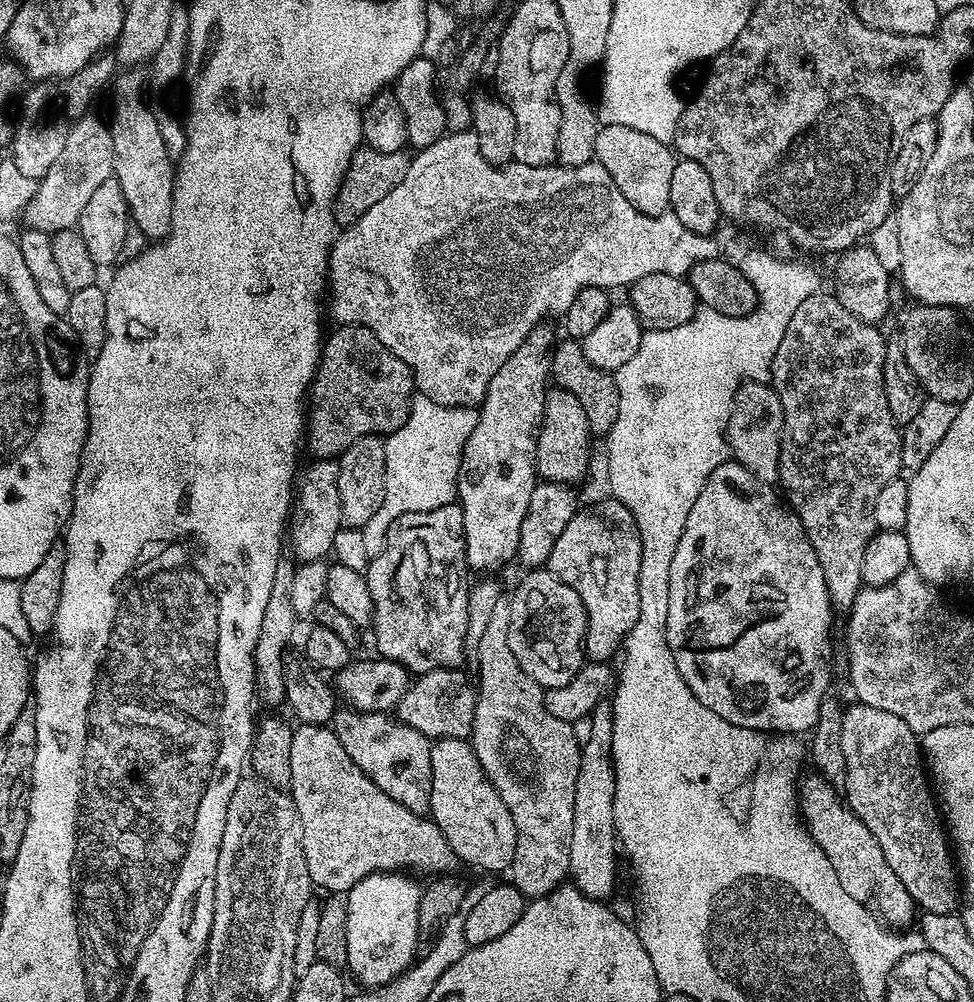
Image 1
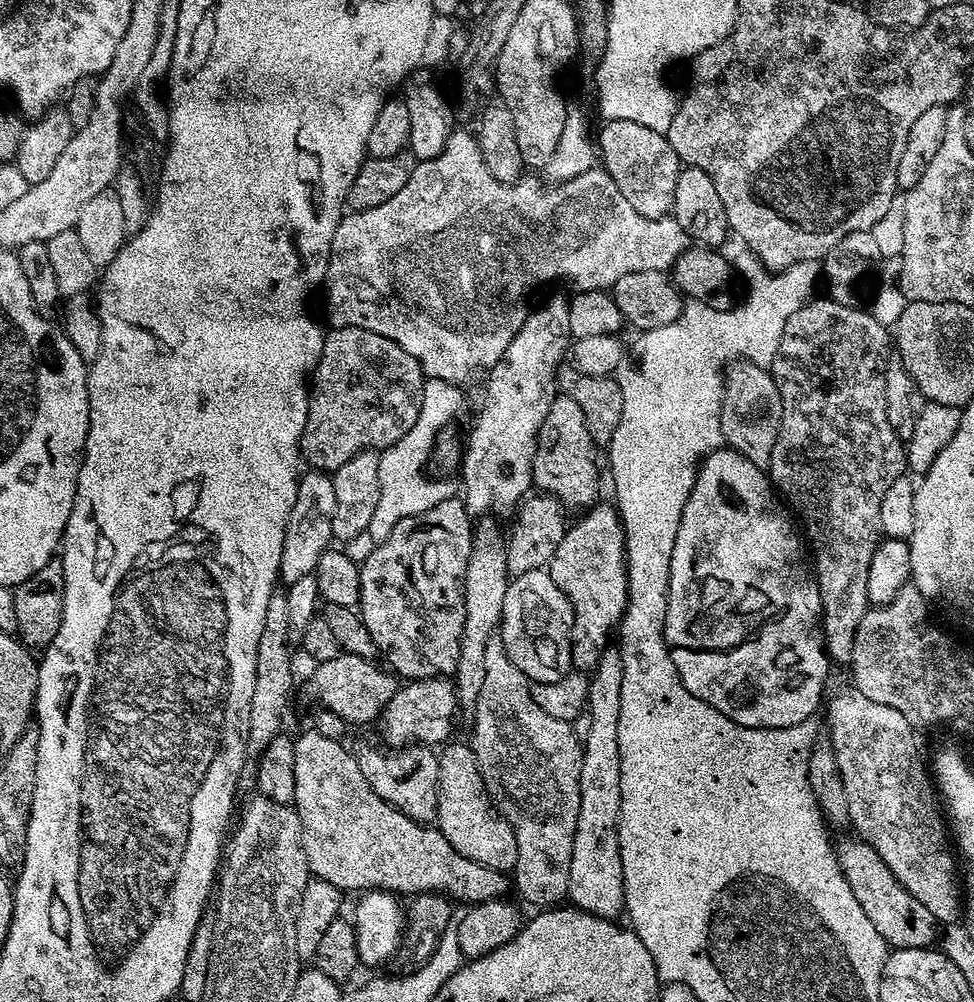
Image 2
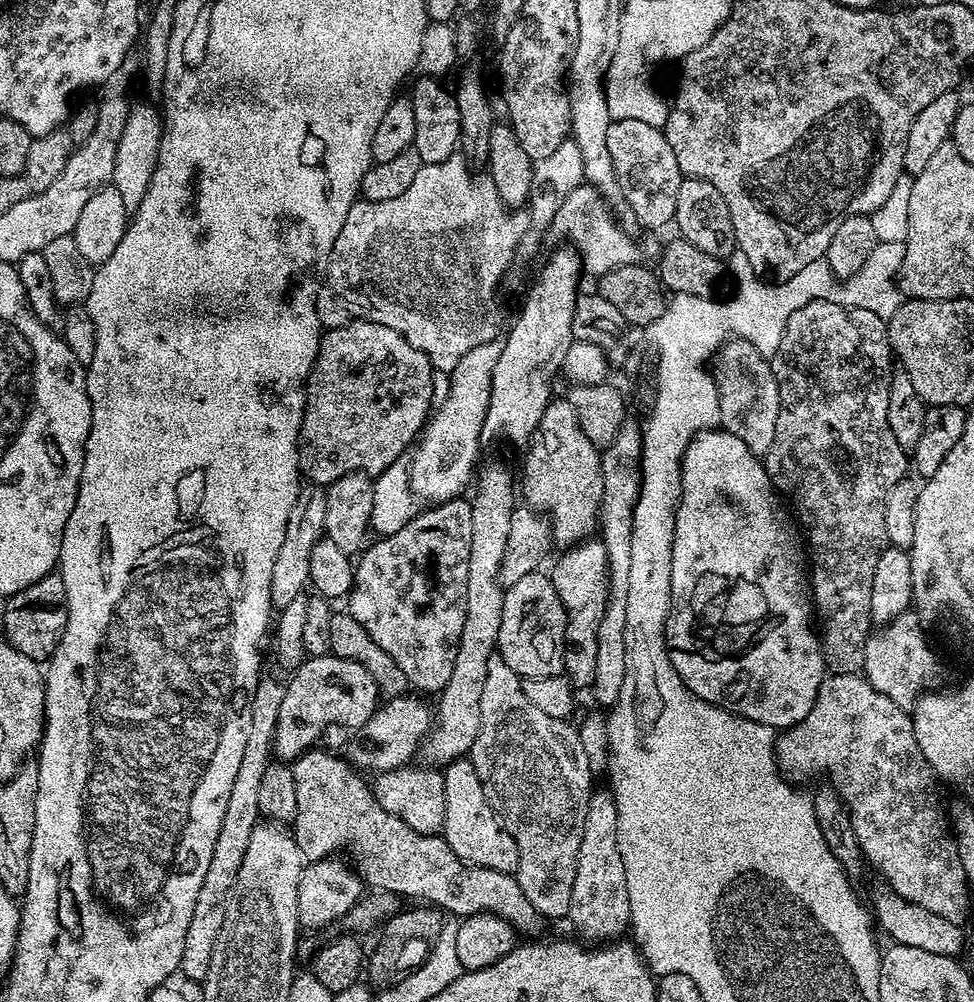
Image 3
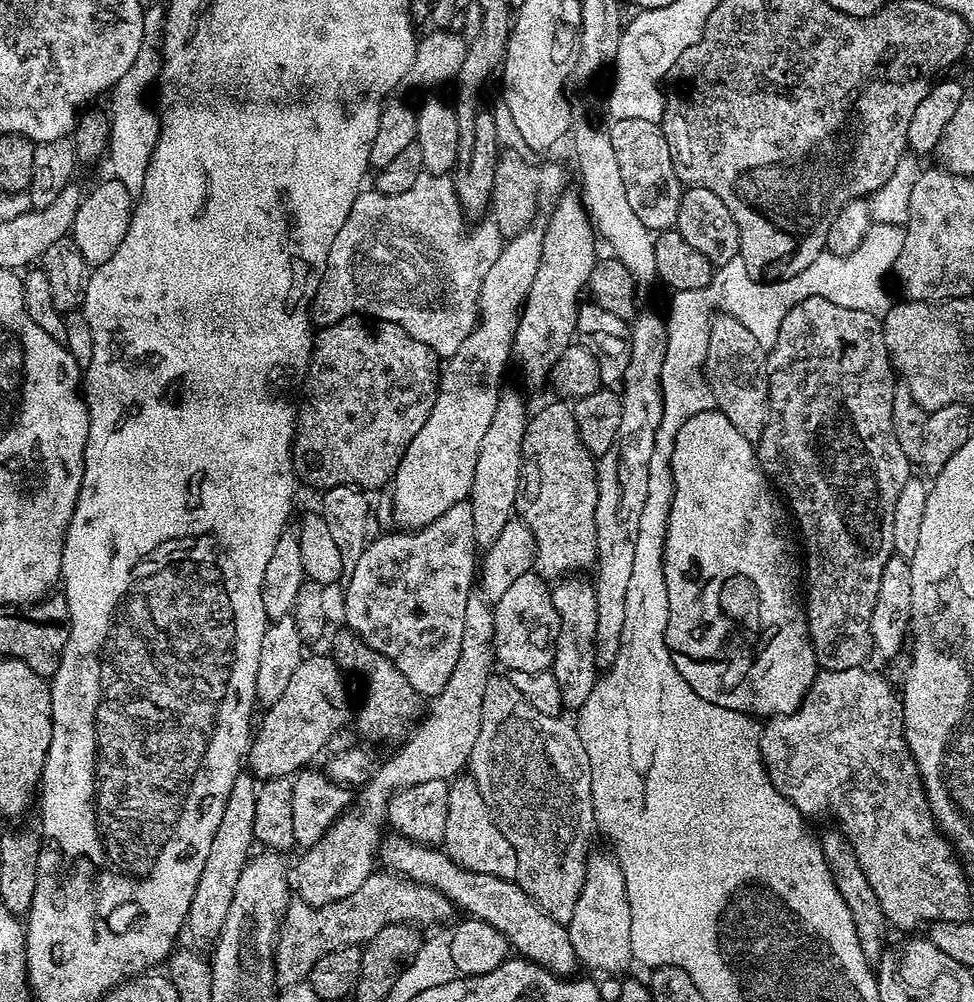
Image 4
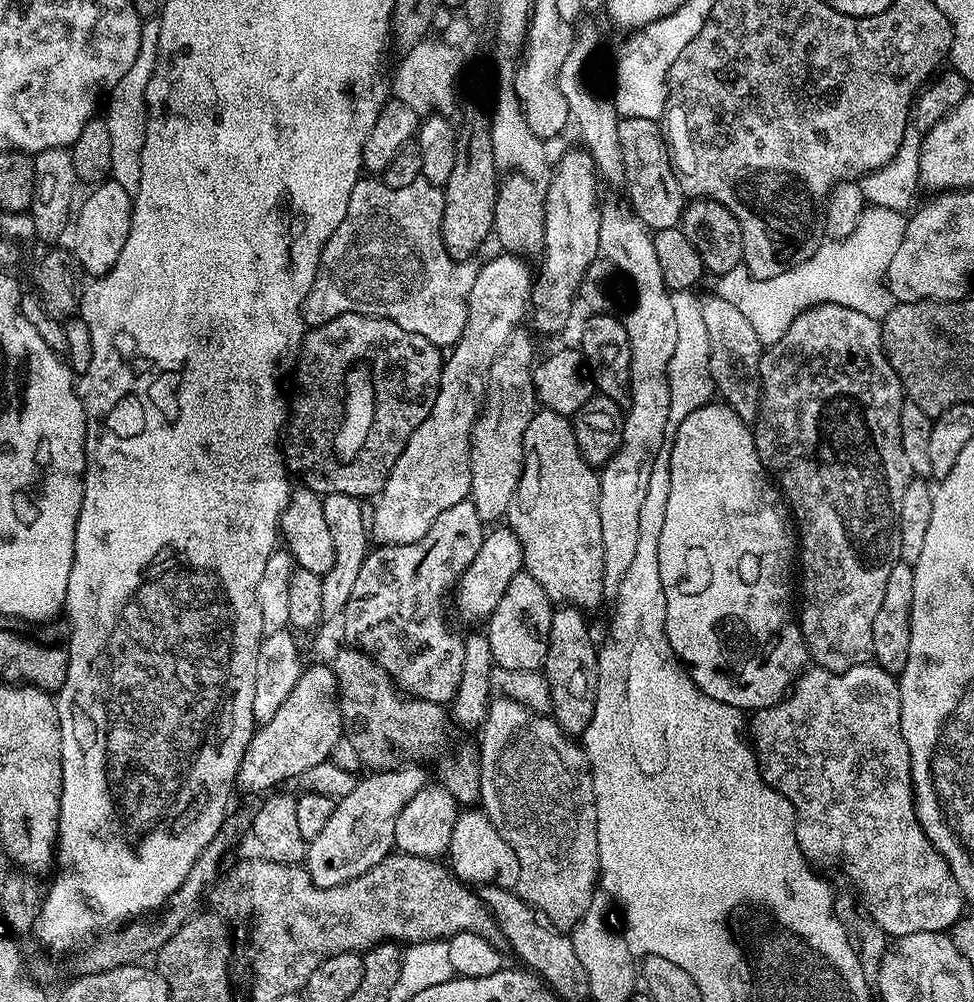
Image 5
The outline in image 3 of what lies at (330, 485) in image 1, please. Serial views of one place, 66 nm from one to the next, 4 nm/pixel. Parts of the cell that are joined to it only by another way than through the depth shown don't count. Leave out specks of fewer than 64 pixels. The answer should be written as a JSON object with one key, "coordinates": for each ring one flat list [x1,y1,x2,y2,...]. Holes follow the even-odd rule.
{"coordinates":[[305,483,298,494,298,502,294,502,294,510,290,510,290,522,286,522,286,538,282,538,282,546,278,549,278,559,274,562,274,574,270,574,270,598,273,609,279,610,290,606,294,598,304,596,310,584,310,550,325,535,326,491,321,485]]}

